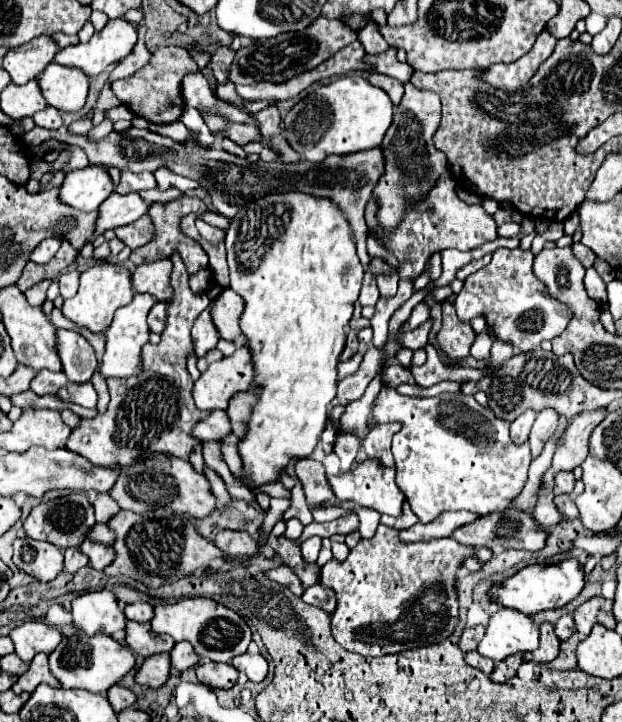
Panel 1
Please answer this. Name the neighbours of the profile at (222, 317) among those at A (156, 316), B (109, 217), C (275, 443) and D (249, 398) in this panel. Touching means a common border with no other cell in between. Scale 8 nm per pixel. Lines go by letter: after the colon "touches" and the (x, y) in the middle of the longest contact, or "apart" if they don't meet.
A: apart
B: apart
C: touches (242, 309)
D: apart

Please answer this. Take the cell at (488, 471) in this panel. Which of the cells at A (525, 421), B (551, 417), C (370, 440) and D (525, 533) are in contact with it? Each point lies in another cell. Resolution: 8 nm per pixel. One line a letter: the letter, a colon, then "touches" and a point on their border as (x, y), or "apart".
A: touches (511, 437)
B: touches (530, 449)
C: touches (392, 438)
D: touches (493, 512)

